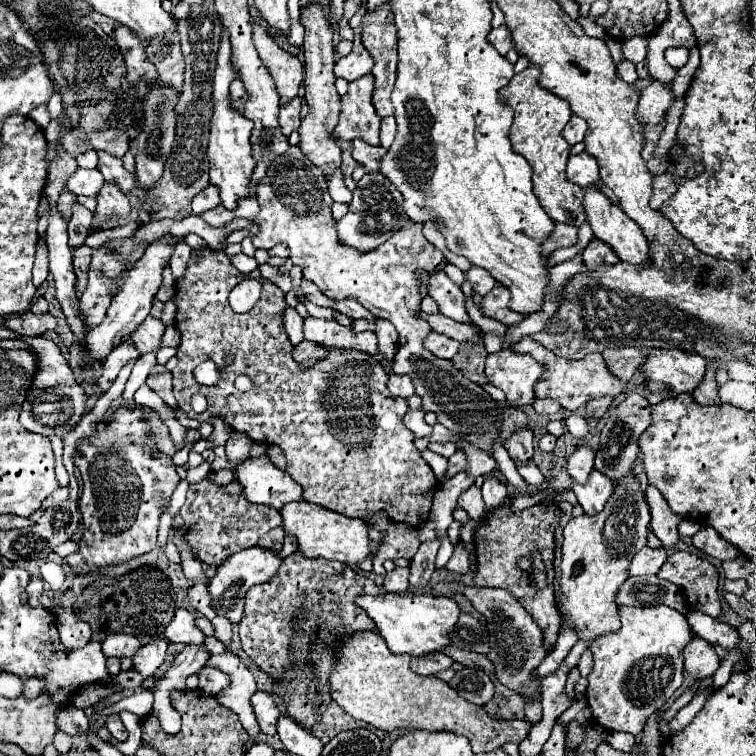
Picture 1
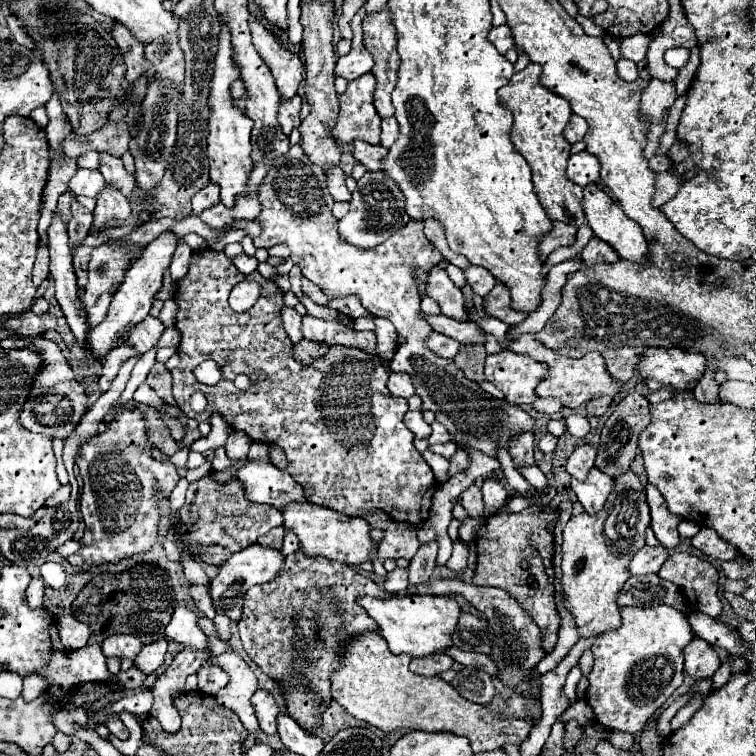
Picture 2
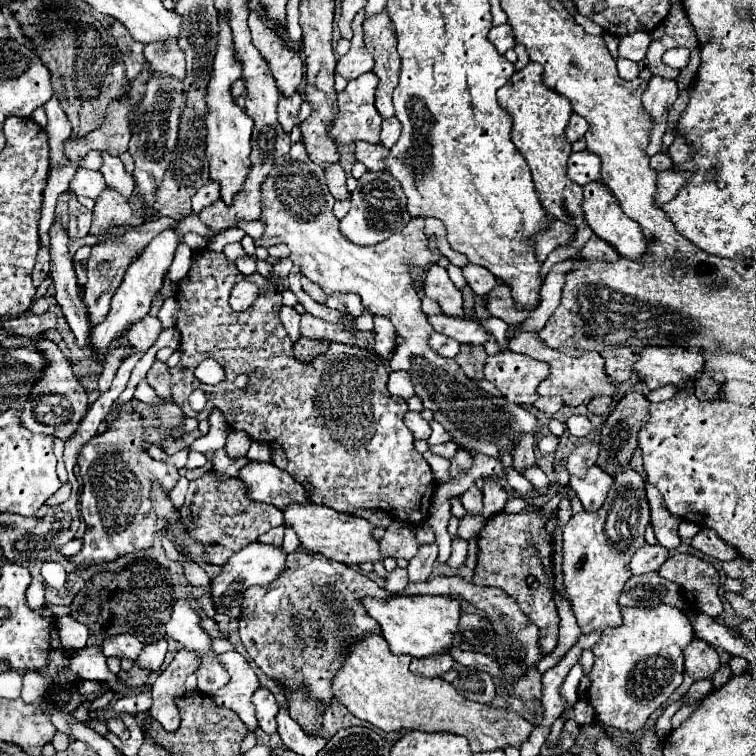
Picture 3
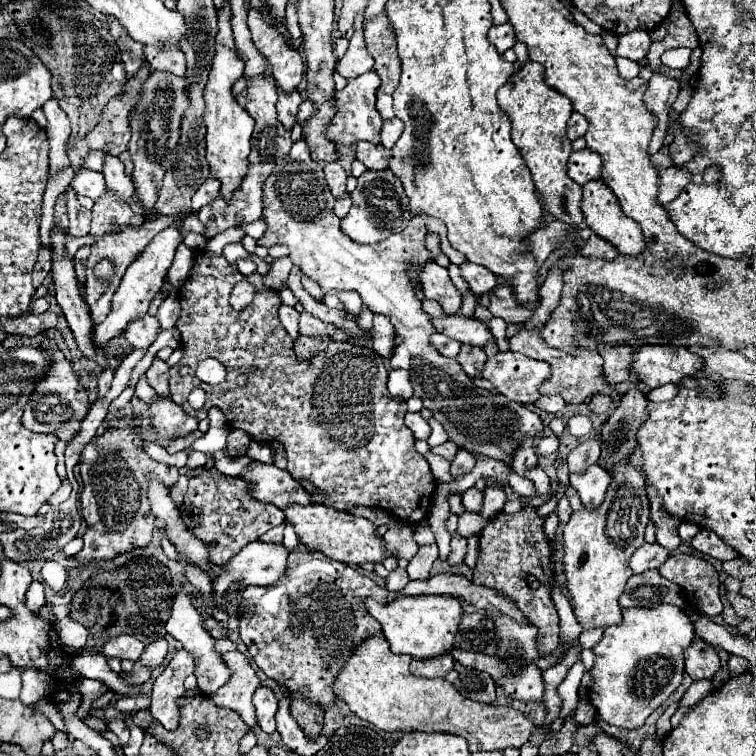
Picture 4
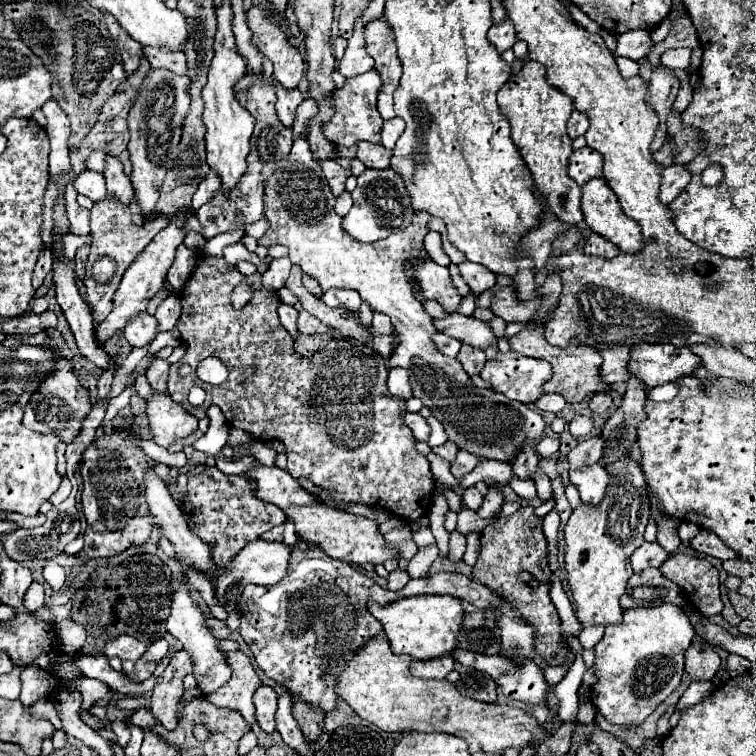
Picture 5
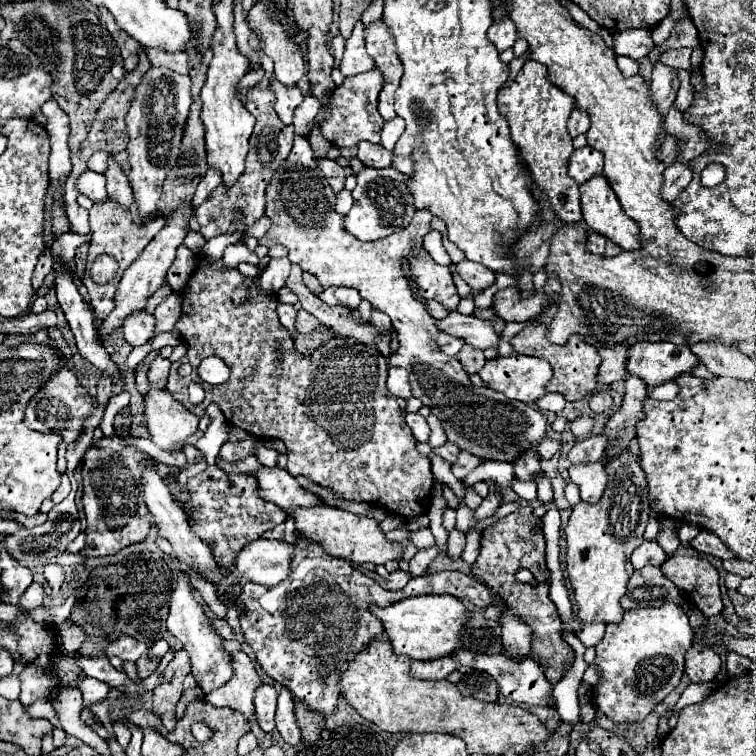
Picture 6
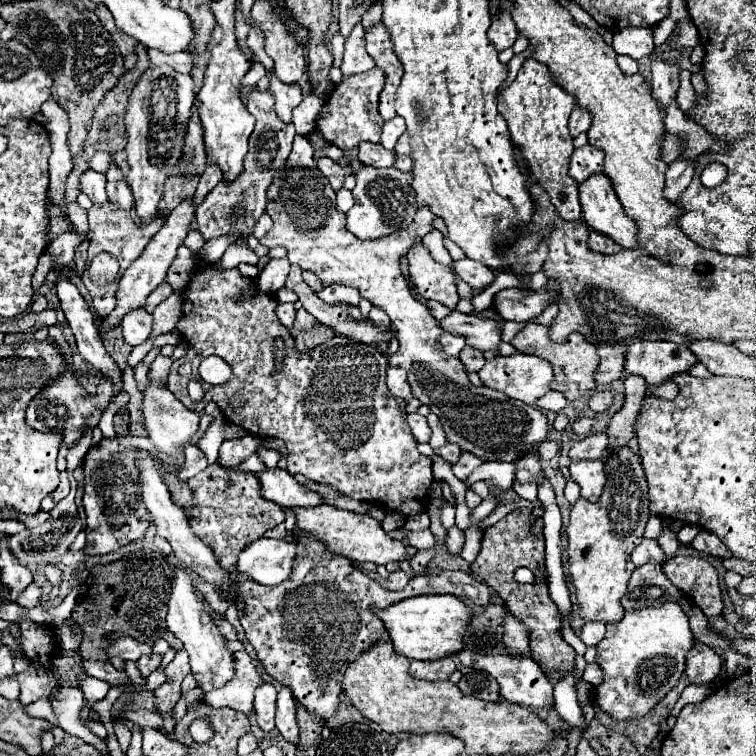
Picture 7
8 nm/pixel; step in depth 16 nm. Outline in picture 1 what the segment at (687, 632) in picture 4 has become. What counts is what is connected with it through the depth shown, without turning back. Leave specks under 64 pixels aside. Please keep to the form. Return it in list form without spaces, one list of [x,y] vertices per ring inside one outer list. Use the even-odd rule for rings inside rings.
[[[664,604],[652,608],[622,606],[620,620],[620,630],[596,638],[590,646],[594,668],[588,674],[586,696],[598,724],[608,730],[640,734],[650,714],[660,710],[684,680],[682,650],[692,638],[692,628],[684,614]]]

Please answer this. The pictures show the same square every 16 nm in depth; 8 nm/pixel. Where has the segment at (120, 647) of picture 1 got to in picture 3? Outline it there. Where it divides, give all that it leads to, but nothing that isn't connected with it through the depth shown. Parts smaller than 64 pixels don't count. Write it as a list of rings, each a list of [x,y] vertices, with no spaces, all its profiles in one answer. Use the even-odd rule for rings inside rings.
[[[120,634],[120,636],[112,636],[102,644],[102,652],[104,656],[116,656],[116,658],[130,658],[136,660],[142,652],[144,644],[130,634]]]

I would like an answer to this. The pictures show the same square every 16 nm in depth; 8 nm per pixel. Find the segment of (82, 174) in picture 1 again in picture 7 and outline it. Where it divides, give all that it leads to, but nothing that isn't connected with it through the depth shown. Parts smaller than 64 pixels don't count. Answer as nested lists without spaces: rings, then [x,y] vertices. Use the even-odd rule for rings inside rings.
[[[88,170],[80,180],[80,188],[94,204],[106,204],[106,178],[102,174]]]

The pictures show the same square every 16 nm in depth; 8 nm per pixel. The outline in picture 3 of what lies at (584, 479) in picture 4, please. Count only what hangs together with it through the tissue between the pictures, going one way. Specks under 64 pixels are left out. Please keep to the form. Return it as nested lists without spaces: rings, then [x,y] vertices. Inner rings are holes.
[[[590,466],[588,472],[580,478],[580,476],[570,476],[570,486],[576,490],[582,506],[586,510],[598,510],[600,504],[606,500],[608,488],[612,484],[612,476],[608,476],[604,470]]]

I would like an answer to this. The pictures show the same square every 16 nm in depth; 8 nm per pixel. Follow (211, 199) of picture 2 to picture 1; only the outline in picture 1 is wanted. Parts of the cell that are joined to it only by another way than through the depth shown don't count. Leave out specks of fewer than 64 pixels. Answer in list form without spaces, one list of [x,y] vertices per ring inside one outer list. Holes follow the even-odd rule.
[[[212,184],[208,188],[204,188],[204,192],[198,192],[194,198],[192,198],[192,206],[202,206],[202,210],[206,210],[208,206],[214,208],[214,204],[218,206],[220,204],[220,196],[216,192],[216,188],[212,188]]]

